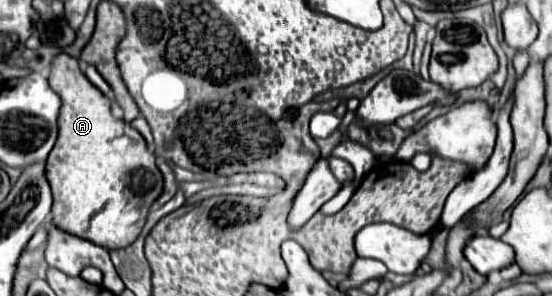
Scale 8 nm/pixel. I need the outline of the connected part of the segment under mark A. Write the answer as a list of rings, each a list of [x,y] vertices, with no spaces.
[[[57,54],[51,62],[49,86],[61,98],[59,108],[59,136],[55,148],[47,156],[45,176],[53,192],[53,208],[51,218],[63,230],[83,236],[105,248],[125,248],[135,242],[143,228],[143,220],[147,218],[149,206],[163,190],[163,176],[155,166],[155,154],[147,150],[147,142],[143,136],[131,128],[127,122],[113,118],[111,102],[87,80],[87,76],[79,70],[75,58],[67,54]]]

